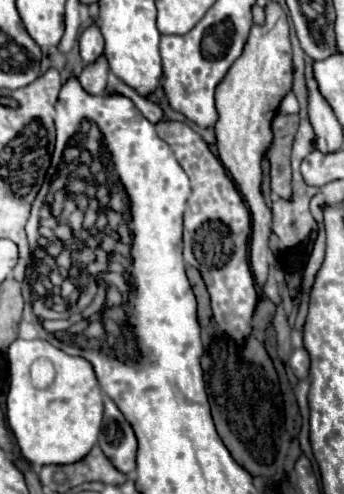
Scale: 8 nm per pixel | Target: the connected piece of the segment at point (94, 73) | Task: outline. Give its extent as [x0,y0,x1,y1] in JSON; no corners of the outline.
[80,54,108,94]

